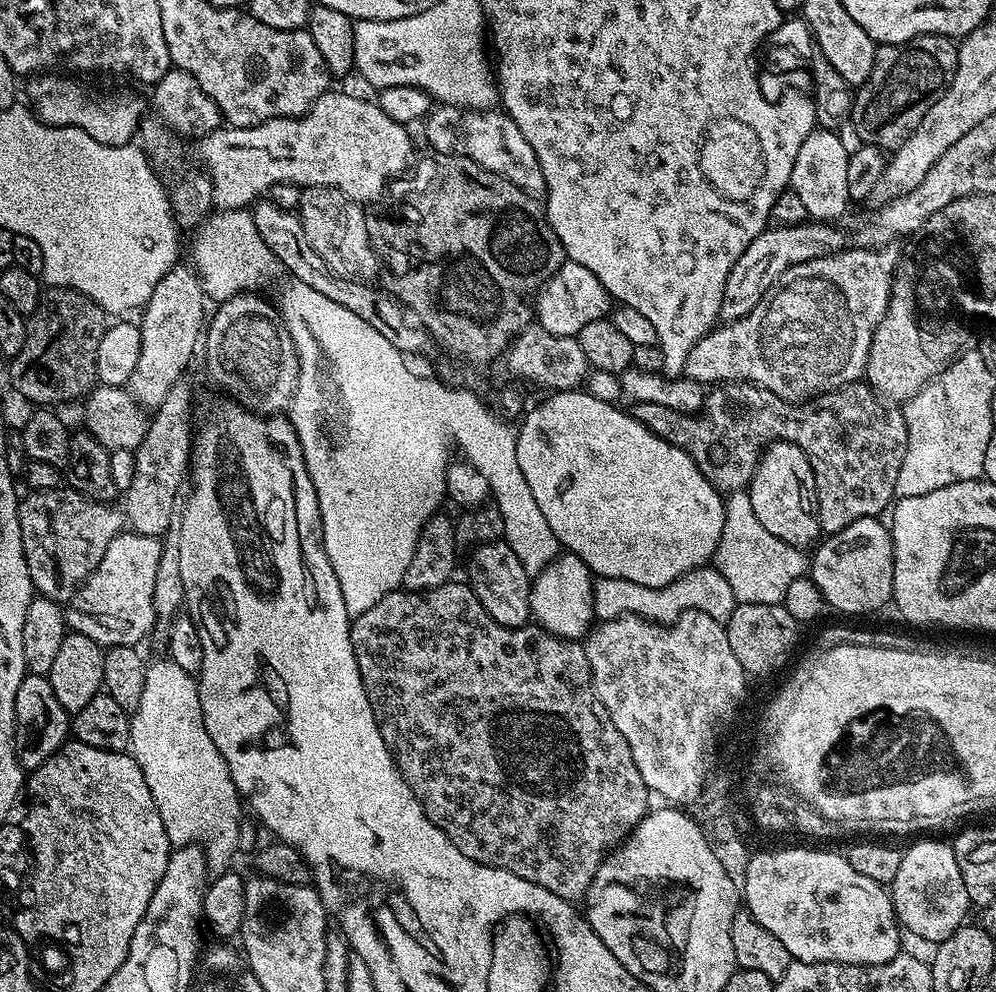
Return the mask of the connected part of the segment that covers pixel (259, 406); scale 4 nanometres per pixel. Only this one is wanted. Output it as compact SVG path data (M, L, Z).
M243 294L236 297L232 297L229 300L221 303L216 308L217 312L211 313L210 319L206 324L206 339L202 344L202 356L208 359L208 376L221 388L221 393L227 394L235 403L239 404L241 408L247 408L249 412L261 417L261 418L276 418L281 414L287 413L292 406L292 399L296 393L296 387L298 386L298 374L300 373L300 367L298 366L298 354L296 353L296 347L294 342L290 338L290 334L286 330L284 320L280 314L280 309L275 303L272 304L268 300L263 300L260 294Z

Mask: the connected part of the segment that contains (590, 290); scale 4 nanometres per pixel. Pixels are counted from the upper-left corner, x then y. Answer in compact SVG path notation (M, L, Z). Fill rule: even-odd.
M568 260L552 277L544 283L543 288L534 297L534 320L550 334L576 337L586 326L586 322L603 320L610 312L610 297L602 282L586 270L586 266L578 266L578 262Z

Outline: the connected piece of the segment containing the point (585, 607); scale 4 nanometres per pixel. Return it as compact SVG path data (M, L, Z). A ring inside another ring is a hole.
M561 554L535 573L528 594L530 616L545 632L553 632L567 640L583 641L594 621L594 576L581 560L571 554Z

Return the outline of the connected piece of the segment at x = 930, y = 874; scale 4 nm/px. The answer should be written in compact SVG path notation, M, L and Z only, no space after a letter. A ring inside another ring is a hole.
M920 840L908 849L905 847L902 866L898 866L898 878L894 878L890 885L890 895L899 927L905 933L913 932L920 940L929 940L932 946L950 938L950 934L957 932L969 919L970 901L966 894L966 882L962 882L958 858L948 842Z

